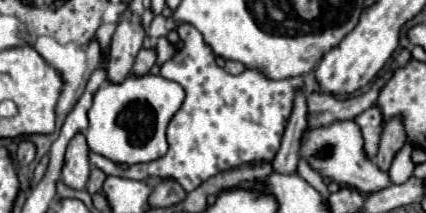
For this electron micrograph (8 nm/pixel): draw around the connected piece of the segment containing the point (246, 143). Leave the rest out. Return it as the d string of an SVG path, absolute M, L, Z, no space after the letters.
M180 24L178 34L184 42L182 50L160 66L160 76L178 82L186 92L182 108L168 124L168 154L154 162L134 164L128 170L122 170L112 160L94 152L90 152L88 158L90 164L100 168L104 174L128 176L132 180L144 180L146 176L174 178L186 192L192 192L218 172L254 160L272 160L280 148L286 122L294 108L296 92L304 86L304 82L300 76L270 80L258 68L232 76L216 64L212 48L194 26Z

